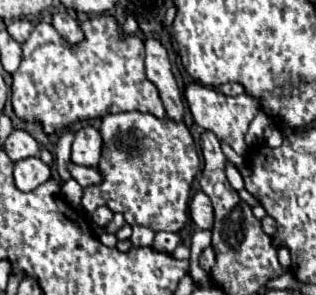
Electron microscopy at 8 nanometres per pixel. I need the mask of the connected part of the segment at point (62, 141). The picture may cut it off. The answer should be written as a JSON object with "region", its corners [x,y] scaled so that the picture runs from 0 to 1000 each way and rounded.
{"region":[[[212,441],[193,454],[180,481],[180,522],[174,522],[174,556],[180,556],[180,590],[193,610],[218,610],[218,542],[225,542],[225,481],[231,481],[231,447]]]}

